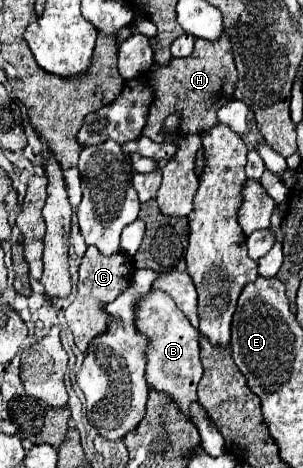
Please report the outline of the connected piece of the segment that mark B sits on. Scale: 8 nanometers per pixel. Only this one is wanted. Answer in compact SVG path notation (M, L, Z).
M151 288L151 292L141 296L135 306L133 324L137 332L149 340L145 352L147 386L169 396L189 420L189 404L197 402L197 384L203 376L203 366L199 360L199 330L195 330L185 314L179 312L173 298L157 288Z

